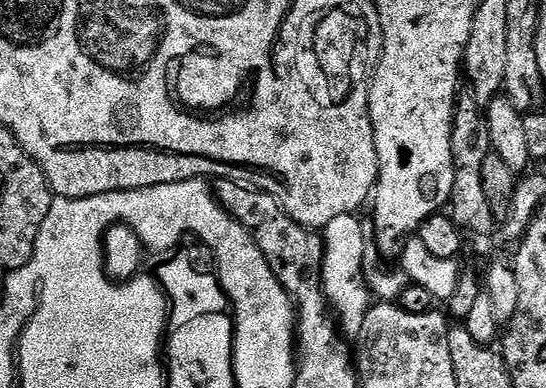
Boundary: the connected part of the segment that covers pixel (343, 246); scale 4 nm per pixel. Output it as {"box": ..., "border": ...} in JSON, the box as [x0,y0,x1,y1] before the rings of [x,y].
{"box":[323,215,373,338],"border":[[[341,215],[339,221],[329,223],[325,230],[323,246],[323,292],[327,295],[330,308],[337,318],[337,324],[348,338],[358,338],[361,323],[365,323],[365,315],[371,310],[373,294],[367,288],[366,277],[363,274],[363,259],[369,237],[359,234],[362,223],[353,219],[352,215]]]}

